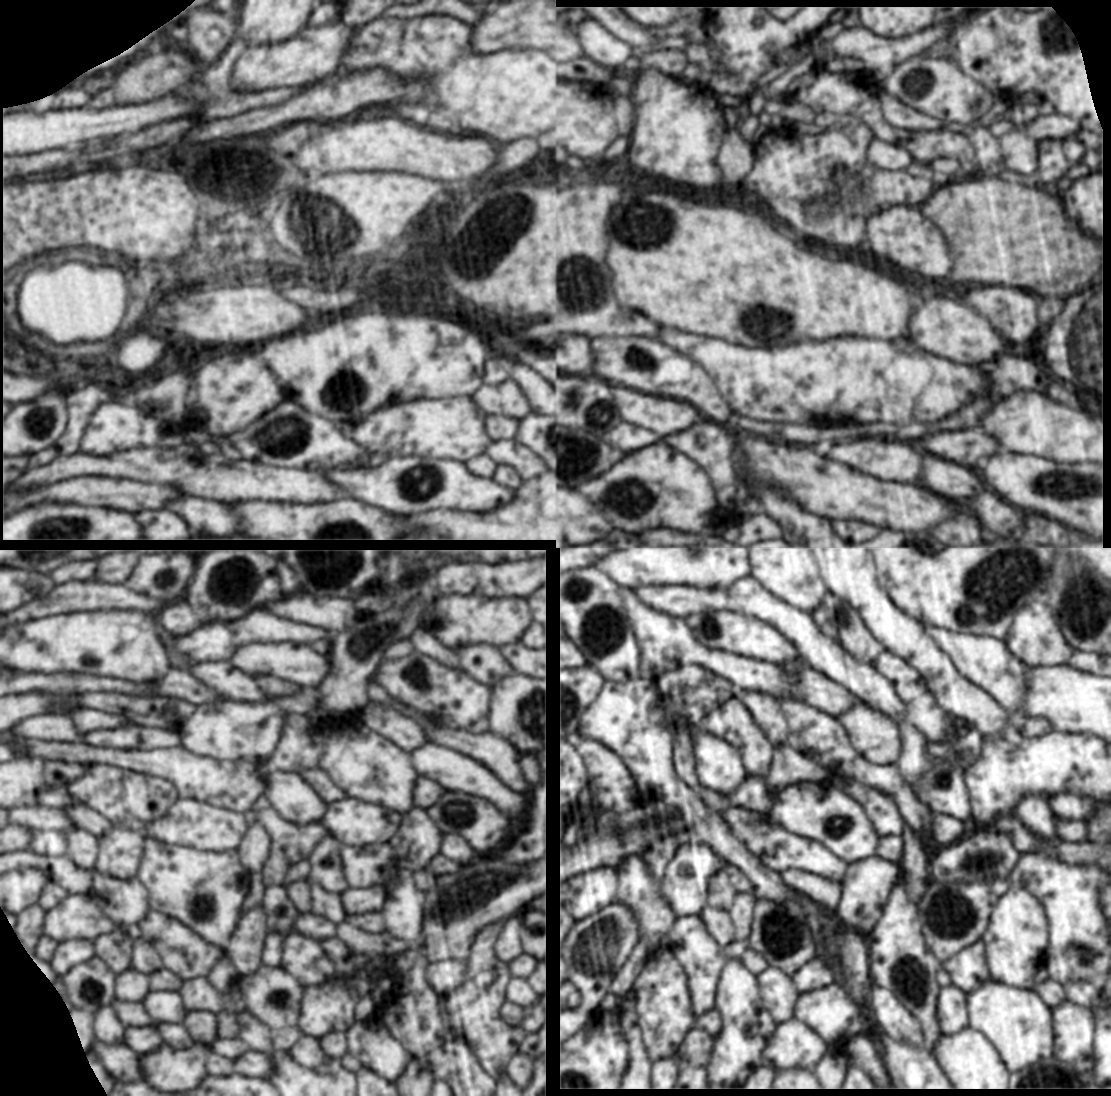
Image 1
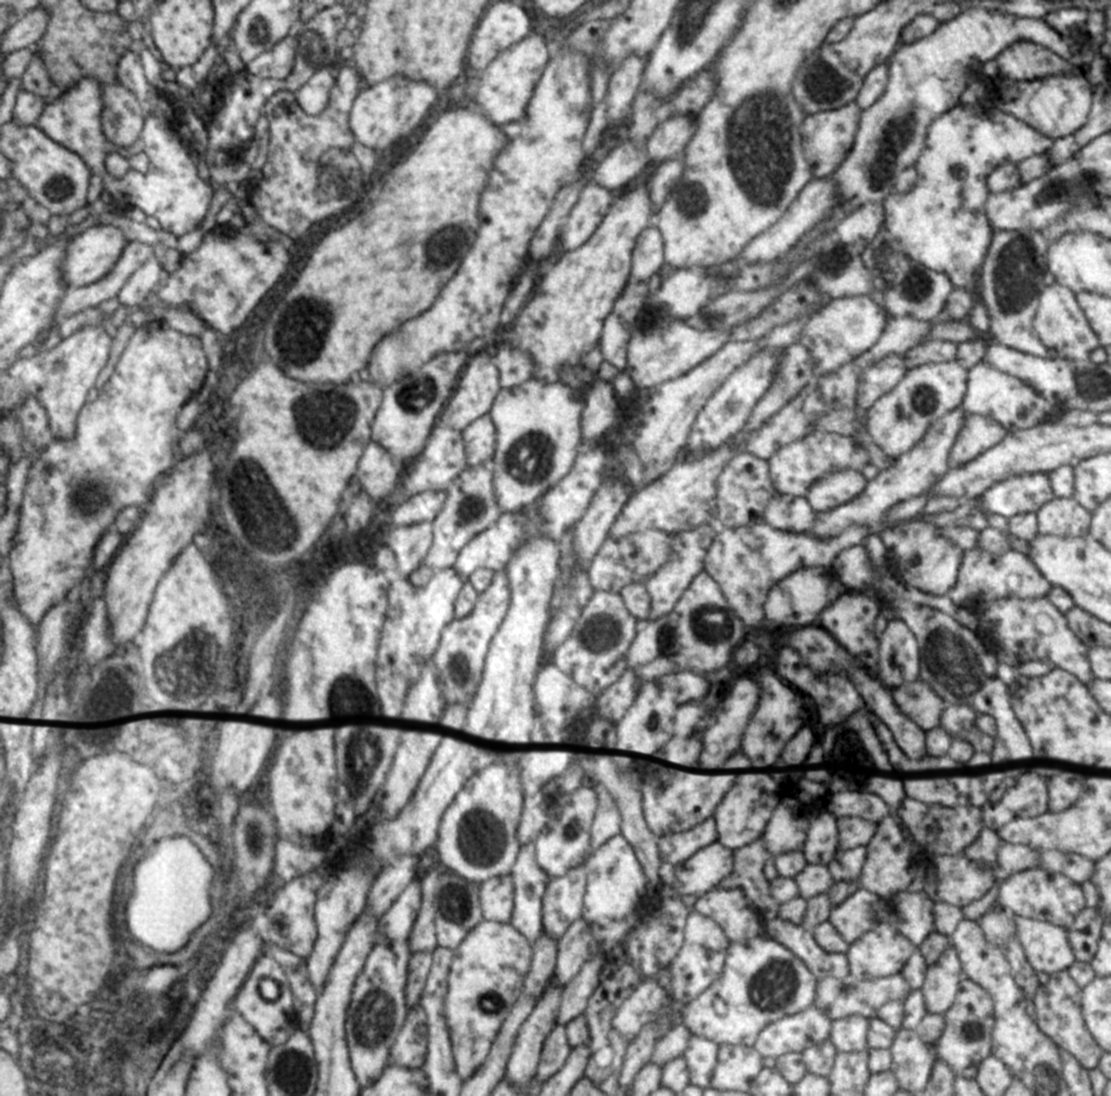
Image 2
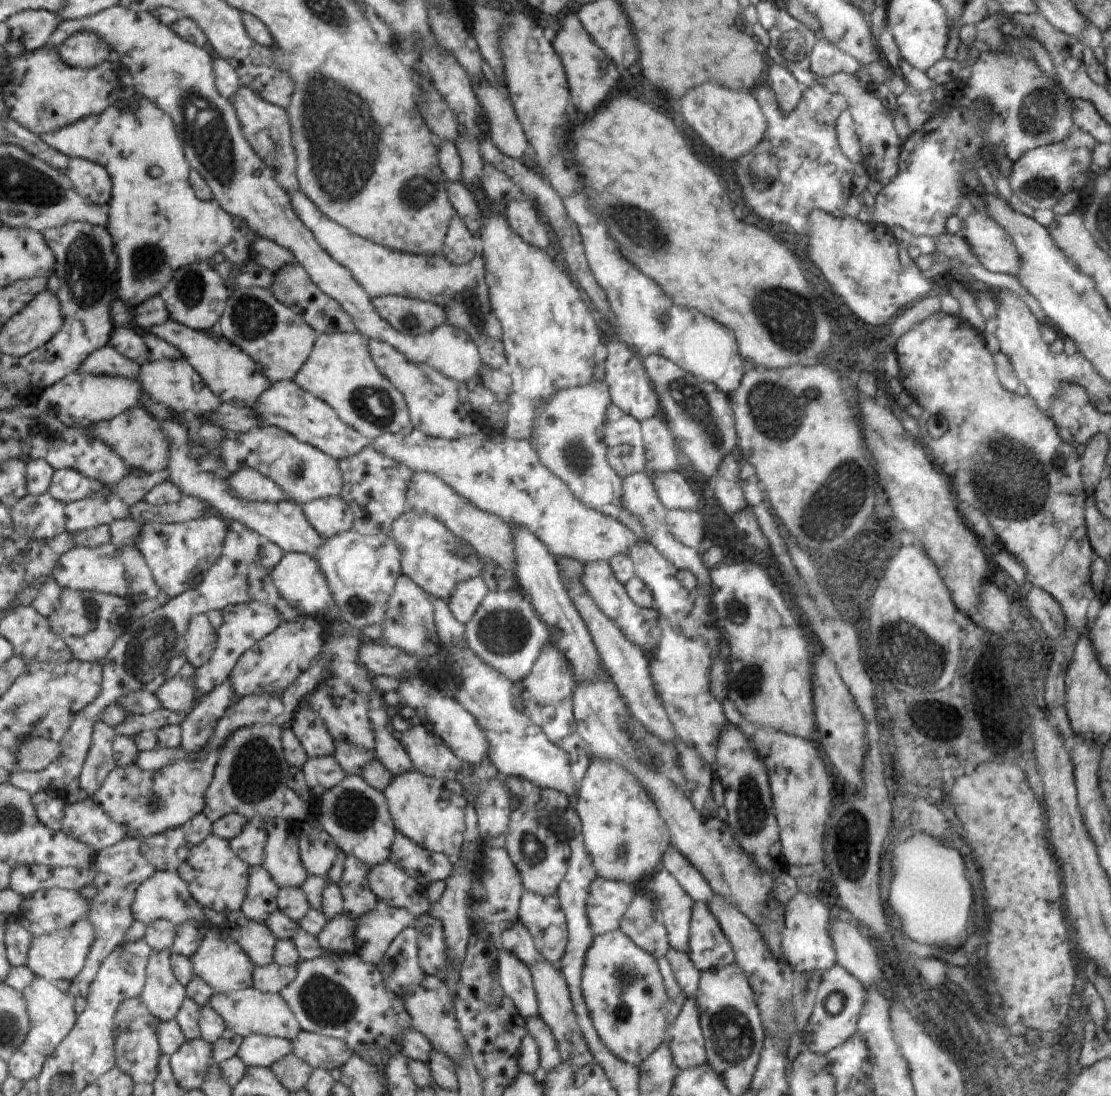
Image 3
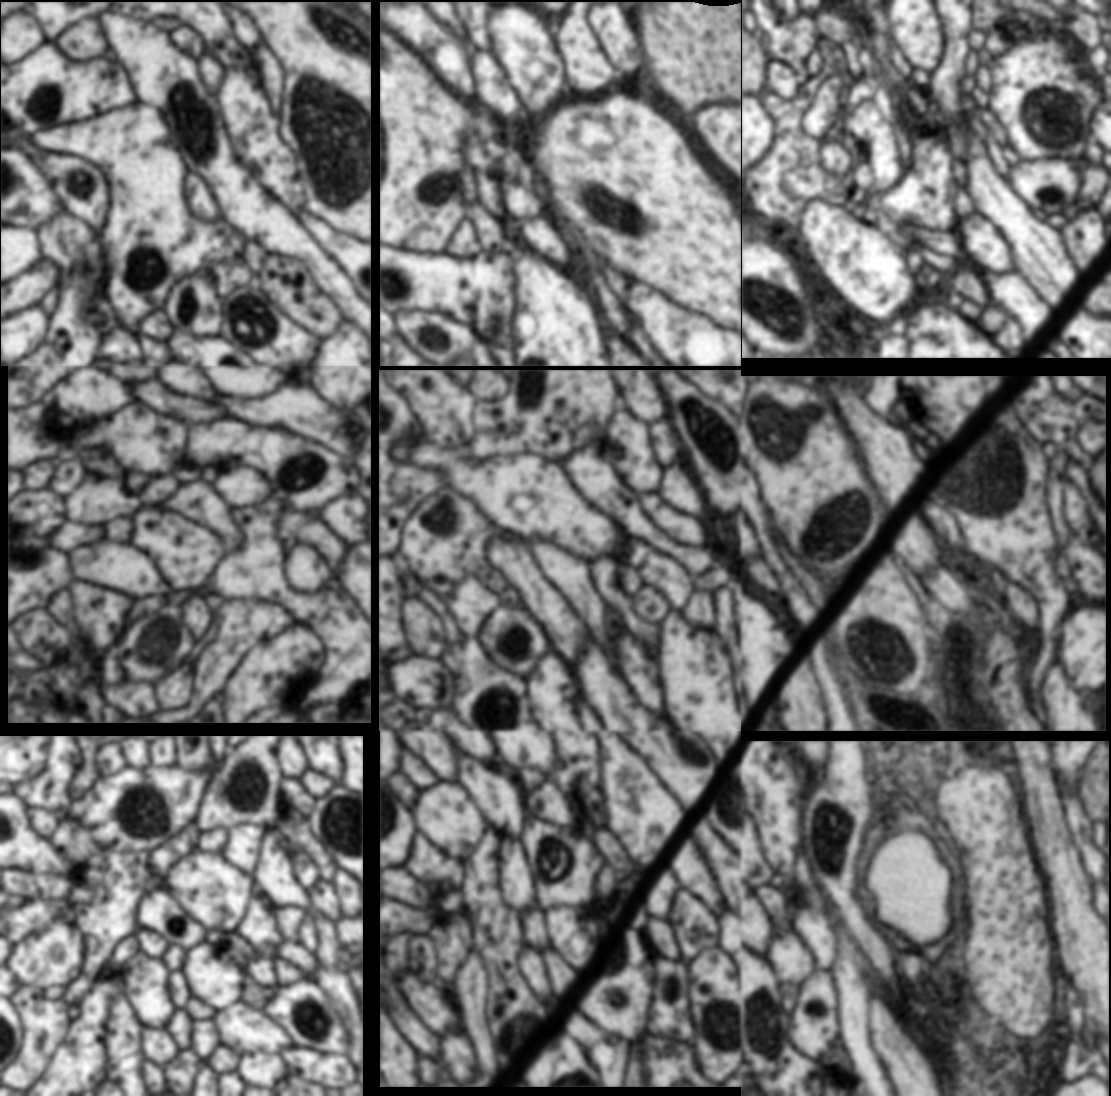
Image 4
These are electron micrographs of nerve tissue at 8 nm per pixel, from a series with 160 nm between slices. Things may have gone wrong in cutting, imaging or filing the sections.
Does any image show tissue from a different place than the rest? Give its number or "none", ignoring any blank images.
none

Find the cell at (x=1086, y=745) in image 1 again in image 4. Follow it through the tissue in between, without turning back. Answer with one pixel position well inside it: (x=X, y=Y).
(x=152, y=240)

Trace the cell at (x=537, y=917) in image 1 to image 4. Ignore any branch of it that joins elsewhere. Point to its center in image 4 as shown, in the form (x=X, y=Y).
(x=175, y=692)

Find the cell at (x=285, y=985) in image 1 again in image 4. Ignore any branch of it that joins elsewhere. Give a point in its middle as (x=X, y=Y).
(x=212, y=974)

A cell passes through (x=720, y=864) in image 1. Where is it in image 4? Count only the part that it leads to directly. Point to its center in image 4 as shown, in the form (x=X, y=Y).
(x=187, y=554)

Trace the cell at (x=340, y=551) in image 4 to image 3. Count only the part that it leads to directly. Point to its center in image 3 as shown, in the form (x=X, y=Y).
(x=285, y=524)

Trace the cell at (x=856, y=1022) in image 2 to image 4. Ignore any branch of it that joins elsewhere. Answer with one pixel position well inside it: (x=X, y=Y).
(x=262, y=1071)

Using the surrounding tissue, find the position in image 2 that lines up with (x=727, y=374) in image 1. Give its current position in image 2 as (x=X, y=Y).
(x=452, y=318)

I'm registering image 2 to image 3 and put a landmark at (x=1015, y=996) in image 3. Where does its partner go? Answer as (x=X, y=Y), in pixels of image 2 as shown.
(x=95, y=992)

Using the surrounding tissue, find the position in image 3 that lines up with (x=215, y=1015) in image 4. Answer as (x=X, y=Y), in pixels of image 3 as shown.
(x=215, y=1004)

